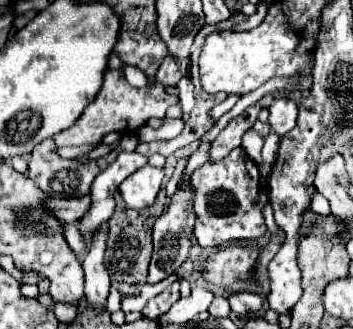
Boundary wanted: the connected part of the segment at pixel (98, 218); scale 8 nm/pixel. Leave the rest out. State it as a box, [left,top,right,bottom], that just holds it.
[80,151,164,241]

